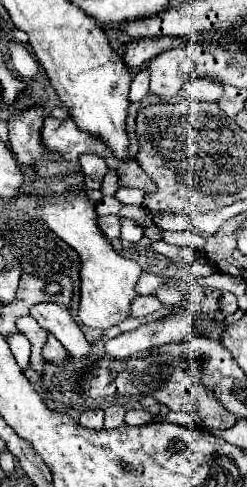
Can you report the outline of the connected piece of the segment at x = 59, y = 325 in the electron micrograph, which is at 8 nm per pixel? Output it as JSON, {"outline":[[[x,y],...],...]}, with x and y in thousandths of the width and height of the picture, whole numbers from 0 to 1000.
{"outline":[[[154,624],[130,628],[121,649],[138,649],[138,657],[194,678],[211,690],[227,690],[251,710],[300,731],[300,735],[356,735],[356,727],[372,723],[364,702],[340,694],[324,669],[291,657],[283,641],[267,628],[235,628],[235,624]]]}

